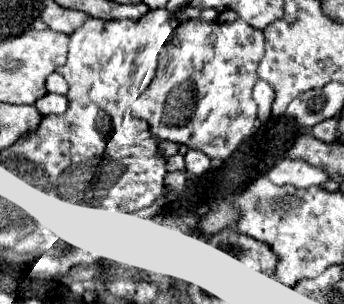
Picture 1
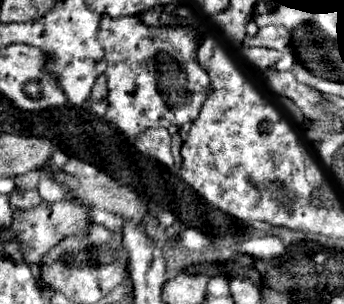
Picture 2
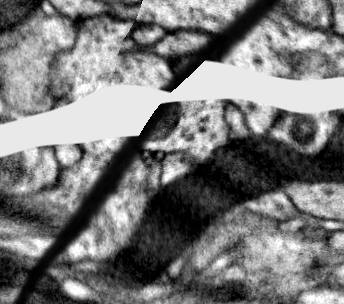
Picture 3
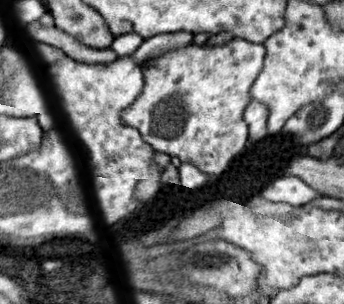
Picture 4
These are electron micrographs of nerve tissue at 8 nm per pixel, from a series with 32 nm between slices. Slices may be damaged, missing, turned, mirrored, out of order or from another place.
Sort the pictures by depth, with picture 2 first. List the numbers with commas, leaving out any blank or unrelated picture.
2, 3, 4, 1

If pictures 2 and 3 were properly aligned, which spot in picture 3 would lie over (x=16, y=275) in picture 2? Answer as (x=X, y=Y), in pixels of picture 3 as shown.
(x=314, y=296)

